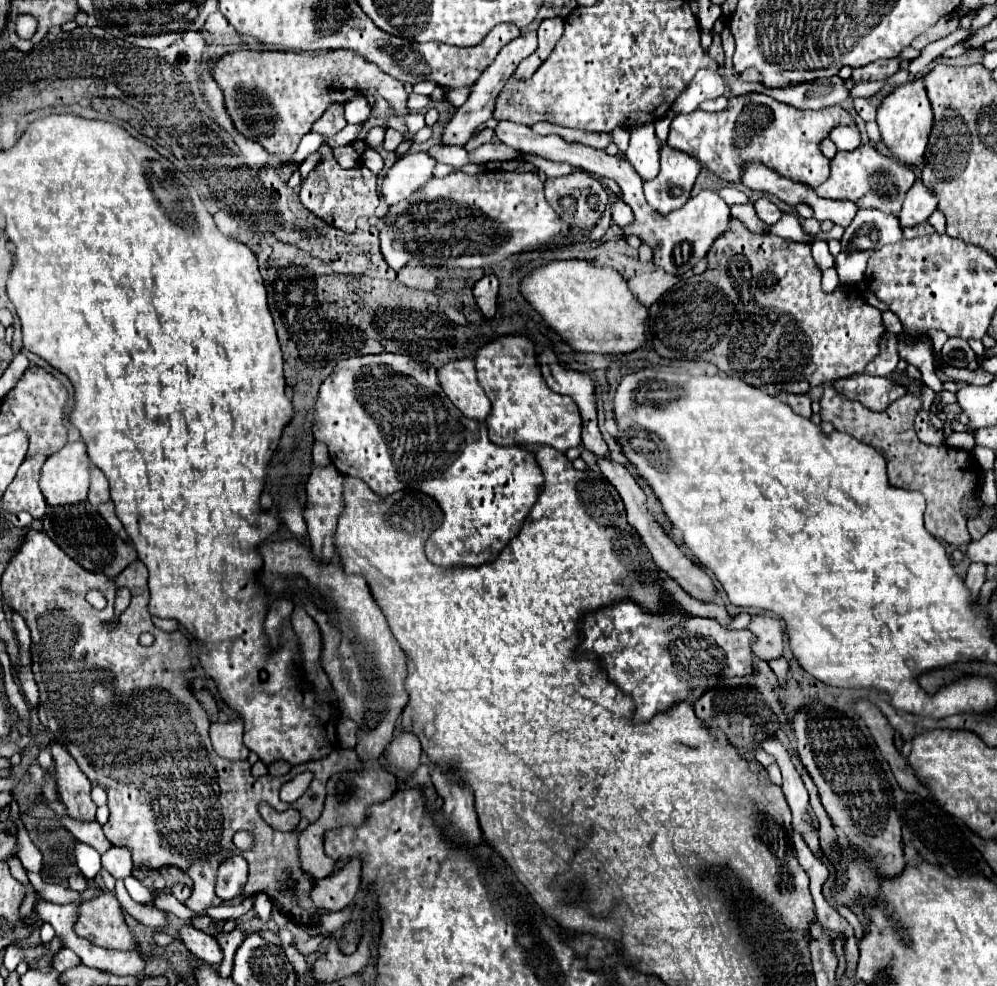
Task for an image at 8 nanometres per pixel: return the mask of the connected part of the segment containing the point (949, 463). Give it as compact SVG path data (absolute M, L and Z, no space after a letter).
M832 385L824 389L824 395L820 399L822 421L830 421L836 431L848 433L862 443L874 447L880 451L888 461L888 483L892 487L908 489L908 491L920 491L926 497L926 513L924 513L924 525L930 535L942 537L948 545L954 545L958 539L958 545L968 545L972 539L966 529L966 517L960 507L960 499L968 493L974 493L980 479L980 467L976 465L974 457L966 451L952 449L952 447L930 447L920 443L914 431L914 417L920 409L920 399L906 393L898 401L892 401L884 411L874 413L868 407L864 407L860 401L850 401L844 395L836 393Z

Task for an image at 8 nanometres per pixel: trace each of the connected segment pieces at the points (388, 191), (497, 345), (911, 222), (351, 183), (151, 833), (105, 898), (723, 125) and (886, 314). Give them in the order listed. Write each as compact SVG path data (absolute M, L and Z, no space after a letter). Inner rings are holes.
M414 151L402 155L382 179L382 195L388 205L412 197L426 181L434 177L436 159L428 151Z
M506 335L500 337L496 341L492 341L490 345L482 347L476 355L476 369L478 369L478 381L482 385L482 389L486 391L490 403L492 403L492 411L486 419L488 425L488 435L490 441L496 445L542 445L548 443L554 449L566 453L572 447L580 445L580 413L576 403L570 397L562 397L560 393L554 393L552 389L548 389L548 385L542 379L538 361L536 361L536 351L534 351L534 343L522 335Z
M918 179L904 197L902 211L898 213L900 227L906 229L906 227L914 227L918 223L924 223L936 209L936 203L938 203L938 199L934 197L934 193L928 191L922 185L922 181Z
M324 143L318 151L320 151L322 159L310 171L310 175L304 179L304 183L300 187L300 201L308 211L312 211L316 217L326 221L328 225L342 229L346 233L352 233L356 229L358 219L362 219L362 217L370 219L378 207L376 177L364 165L356 165L352 169L342 169L336 163L336 159L332 155L332 147L328 143Z
M28 529L28 537L26 537L24 545L22 545L20 551L10 559L10 565L8 565L6 571L2 573L2 597L4 597L4 601L8 601L8 607L10 607L12 611L20 613L20 615L26 619L26 625L30 627L30 633L32 633L32 647L30 647L30 651L32 651L32 673L34 673L34 679L36 679L38 689L40 689L40 705L38 705L40 723L42 723L44 727L48 727L48 731L52 731L54 739L56 739L60 745L64 745L64 747L68 749L68 753L80 763L80 769L82 769L88 777L92 777L92 783L94 783L94 785L100 785L100 787L108 793L110 819L108 819L106 825L104 825L104 835L108 837L108 841L110 841L112 845L118 845L118 847L128 847L128 849L132 851L132 861L134 861L136 867L142 867L142 865L144 865L144 867L148 867L148 869L160 869L160 867L168 865L168 867L178 867L180 871L184 871L186 875L190 875L190 879L194 881L194 889L192 889L190 899L184 903L188 909L192 909L192 911L196 911L196 913L202 913L202 911L206 911L208 907L236 905L236 899L222 901L222 899L214 893L214 887L216 887L216 873L218 873L218 867L220 867L226 859L230 859L232 855L242 855L242 857L248 861L250 873L248 873L248 883L246 883L246 887L244 887L244 893L242 893L242 897L240 897L238 901L244 901L246 897L258 895L258 893L266 893L266 895L270 897L270 901L272 901L290 921L304 923L304 925L308 925L308 927L316 927L316 925L318 925L318 919L320 919L320 911L314 907L314 903L312 903L312 899L310 899L310 893L312 893L312 889L314 889L314 877L308 875L308 873L302 869L302 865L300 865L298 835L300 835L308 825L312 825L312 823L318 819L318 815L322 813L322 805L324 805L324 797L326 797L326 781L328 781L328 779L326 779L326 773L328 773L328 777L330 777L332 773L338 773L338 771L342 771L342 769L354 769L354 767L358 765L358 757L354 755L354 749L334 747L334 751L330 751L330 755L326 755L326 757L322 757L322 759L318 759L318 761L308 761L308 763L302 763L302 765L294 765L286 775L274 777L274 775L266 773L266 775L262 775L260 779L254 779L254 777L250 775L250 763L248 763L246 759L244 759L244 761L230 761L230 759L224 759L224 757L216 755L214 749L212 749L212 745L210 745L210 737L208 737L208 727L210 727L208 713L206 713L206 709L202 707L202 703L194 697L194 693L192 693L192 689L190 689L190 685L188 685L188 677L186 677L186 671L192 671L192 645L190 645L190 639L186 637L184 631L166 633L166 631L160 631L160 629L154 627L152 617L150 617L150 613L148 613L148 583L146 583L146 579L148 579L148 571L146 571L146 565L144 565L142 561L130 563L130 567L126 567L126 569L124 569L120 575L116 575L116 577L106 577L104 573L84 571L84 569L82 569L74 559L70 559L44 531ZM122 587L130 589L132 601L130 601L128 609L118 615L118 627L116 627L114 631L108 631L108 629L102 627L102 621L104 621L104 619L114 619L114 599L116 599L118 589L122 589ZM90 589L98 589L98 591L106 597L108 605L106 605L102 611L94 609L94 607L86 601L86 593L88 593ZM144 631L148 631L148 633L152 633L152 635L156 637L154 645L142 647L142 645L138 643L138 637L140 637ZM302 771L312 771L312 773L314 773L314 779L312 779L308 791L306 791L298 801L294 801L294 803L284 803L284 801L280 801L278 791L280 791L282 783L290 781L294 775L298 775L298 773L302 773ZM260 803L268 803L270 807L274 807L274 809L280 811L280 813L286 811L286 809L298 809L298 811L300 811L300 817L302 817L302 819L300 819L300 825L296 827L296 831L290 831L290 833L282 833L282 831L272 829L272 827L262 819L262 815L258 813L258 805L260 805ZM240 829L248 829L248 831L252 831L252 833L256 835L256 845L254 845L250 851L240 851L240 849L232 843L234 833L240 831Z
M110 891L78 905L74 931L78 937L88 939L98 947L120 951L136 947L136 939L124 923L118 899Z
M746 93L732 97L728 107L720 113L696 109L688 115L676 115L670 125L668 145L676 151L700 157L698 161L724 181L738 183L744 163L756 161L778 171L778 175L814 189L830 175L830 161L822 155L820 143L838 125L856 125L854 117L838 105L802 111L764 93Z
M882 311L882 323L884 327L894 333L894 335L900 335L902 333L902 325L900 325L900 319L892 313L892 311Z

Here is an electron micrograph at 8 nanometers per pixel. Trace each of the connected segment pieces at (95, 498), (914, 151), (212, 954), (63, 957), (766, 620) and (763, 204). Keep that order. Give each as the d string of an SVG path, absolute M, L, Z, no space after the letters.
M92 465L92 481L90 481L90 493L88 493L88 501L98 507L102 503L110 501L110 491L108 491L108 481L104 477L104 473Z
M920 79L908 81L906 85L896 87L880 105L876 123L882 133L882 141L886 143L892 157L896 157L904 165L920 165L924 157L924 149L928 145L930 135L930 123L932 123L932 111L930 103L926 99L926 91L922 87Z
M180 925L180 929L178 929L178 937L182 939L182 943L184 943L184 945L186 945L198 959L208 961L210 965L222 961L220 945L216 943L214 937L206 935L204 931L198 931L198 929L190 927L190 925Z
M64 947L56 957L54 957L54 969L72 969L72 967L76 967L76 965L80 965L82 961L80 961L80 957L72 951L72 949L68 949L68 947Z
M756 615L752 617L748 629L758 637L756 645L754 645L754 653L764 659L764 661L772 661L782 657L784 651L784 631L778 619L774 617L766 617L766 615Z
M758 199L756 203L754 203L754 207L756 207L756 213L758 213L758 217L766 223L766 225L774 225L774 223L778 223L778 219L784 215L772 201L768 201L768 199Z

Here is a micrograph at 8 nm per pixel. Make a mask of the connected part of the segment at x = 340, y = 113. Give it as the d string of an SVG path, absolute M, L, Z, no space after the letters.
M332 103L332 105L326 109L326 113L320 117L320 121L314 123L314 133L322 135L322 137L332 137L332 135L336 135L344 125L346 125L344 105L342 105L342 103Z

